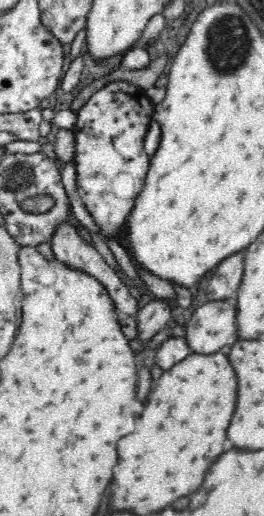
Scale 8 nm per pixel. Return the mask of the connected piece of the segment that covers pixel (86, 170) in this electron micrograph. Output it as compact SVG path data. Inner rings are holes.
M112 81L105 84L99 91L95 92L89 100L79 109L77 112L76 124L74 125L72 132L75 135L75 156L73 158L73 162L75 164L76 169L76 179L78 185L78 194L84 202L84 206L86 206L87 210L90 213L90 216L94 219L96 226L100 228L99 236L106 236L106 238L116 239L118 234L120 234L121 228L125 224L125 220L127 216L130 214L132 207L134 206L136 197L144 188L144 182L146 180L146 173L149 169L149 155L145 152L144 149L144 140L146 138L146 134L150 128L150 124L153 122L155 105L148 98L145 91L140 87L132 85L132 83L128 83L127 81Z

